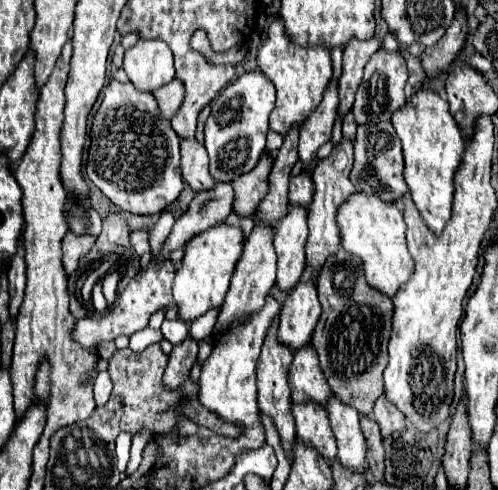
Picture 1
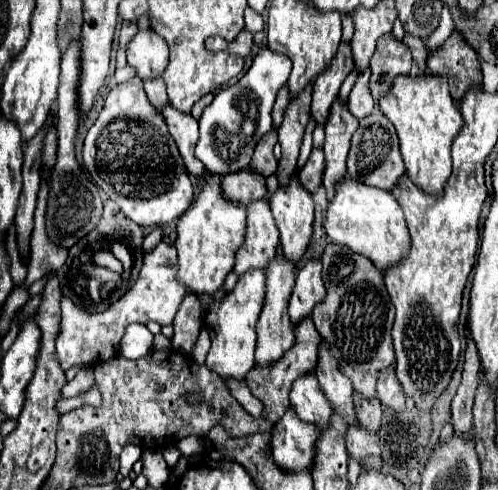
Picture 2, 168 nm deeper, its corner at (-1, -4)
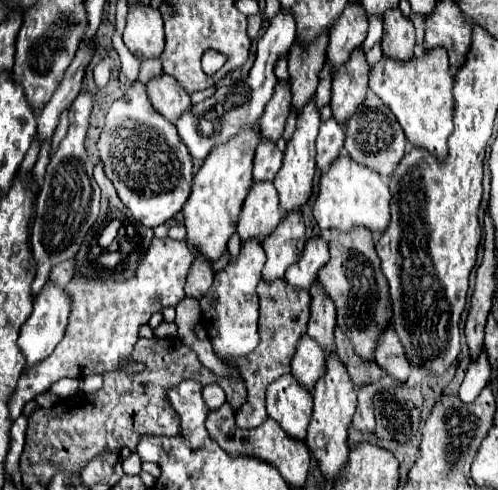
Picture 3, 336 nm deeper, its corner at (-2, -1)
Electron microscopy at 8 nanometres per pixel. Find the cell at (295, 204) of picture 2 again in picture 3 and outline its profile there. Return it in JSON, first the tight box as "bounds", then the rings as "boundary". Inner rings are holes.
{"bounds":[274,101,320,215],"boundary":[[[312,101],[310,105],[306,105],[306,109],[302,109],[302,113],[298,117],[296,133],[290,139],[290,143],[286,145],[282,169],[274,177],[274,187],[276,187],[278,195],[280,195],[280,209],[282,209],[284,215],[294,213],[294,211],[302,211],[302,205],[306,205],[306,201],[312,195],[312,179],[314,179],[314,173],[316,173],[314,139],[318,135],[318,125],[320,125],[320,111],[316,109],[316,103]]]}

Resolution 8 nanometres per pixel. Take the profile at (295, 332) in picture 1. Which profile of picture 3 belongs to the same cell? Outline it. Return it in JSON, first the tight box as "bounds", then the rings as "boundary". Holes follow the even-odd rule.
{"bounds":[286,237,330,291],"boundary":[[[320,237],[308,239],[300,261],[294,263],[286,271],[286,281],[294,289],[306,289],[306,291],[310,291],[310,287],[318,279],[318,271],[322,269],[322,265],[328,263],[328,259],[330,259],[330,253],[328,253],[326,241],[320,239]]]}

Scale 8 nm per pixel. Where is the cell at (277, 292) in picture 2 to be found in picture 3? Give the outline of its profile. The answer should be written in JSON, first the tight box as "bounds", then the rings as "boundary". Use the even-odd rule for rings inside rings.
{"bounds":[262,213,304,283],"boundary":[[[300,213],[284,215],[278,229],[270,235],[270,241],[266,241],[266,265],[262,269],[262,279],[266,283],[272,283],[276,279],[282,279],[286,269],[294,265],[304,251],[304,221]]]}

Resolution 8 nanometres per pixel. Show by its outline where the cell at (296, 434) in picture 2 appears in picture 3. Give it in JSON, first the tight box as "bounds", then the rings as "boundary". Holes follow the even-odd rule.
{"bounds":[266,377,312,441],"boundary":[[[280,377],[266,391],[268,413],[286,431],[288,437],[296,441],[306,439],[306,429],[312,421],[312,395],[290,377]]]}

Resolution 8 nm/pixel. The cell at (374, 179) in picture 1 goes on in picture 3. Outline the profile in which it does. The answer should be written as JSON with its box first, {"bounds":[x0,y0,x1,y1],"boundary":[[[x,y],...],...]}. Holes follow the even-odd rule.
{"bounds":[344,93,406,177],"boundary":[[[368,93],[364,103],[354,113],[354,117],[350,117],[350,121],[346,123],[344,147],[350,159],[354,159],[356,163],[376,171],[382,177],[390,177],[398,167],[402,155],[406,153],[406,139],[404,139],[402,127],[398,125],[398,121],[394,121],[394,115],[390,113],[390,109],[386,109],[386,105],[382,105],[382,101],[374,97],[374,93]]]}

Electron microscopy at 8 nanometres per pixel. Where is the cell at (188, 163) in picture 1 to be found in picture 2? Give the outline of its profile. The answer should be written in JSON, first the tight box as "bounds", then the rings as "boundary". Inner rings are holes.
{"bounds":[159,104,205,174],"boundary":[[[165,104],[165,108],[159,108],[159,112],[165,118],[165,124],[167,124],[171,136],[177,142],[177,148],[185,160],[187,170],[191,174],[203,174],[205,166],[193,156],[193,148],[195,148],[197,138],[199,138],[197,120],[191,114],[185,116],[183,112],[177,112],[171,104]]]}

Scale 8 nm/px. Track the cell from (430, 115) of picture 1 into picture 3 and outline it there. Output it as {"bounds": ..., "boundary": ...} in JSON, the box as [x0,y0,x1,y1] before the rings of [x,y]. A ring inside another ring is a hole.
{"bounds":[370,47,454,159],"boundary":[[[440,47],[434,51],[426,51],[424,57],[406,63],[382,57],[382,61],[376,63],[370,71],[370,89],[394,113],[406,133],[408,143],[432,153],[436,159],[448,157],[448,137],[454,127],[452,83],[454,77],[450,73],[448,55]]]}

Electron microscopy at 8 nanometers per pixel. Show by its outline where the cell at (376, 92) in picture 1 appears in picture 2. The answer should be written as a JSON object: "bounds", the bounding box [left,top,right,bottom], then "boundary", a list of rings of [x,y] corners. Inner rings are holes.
{"bounds":[371,32,411,98],"boundary":[[[393,32],[377,40],[377,48],[371,56],[371,92],[375,98],[381,98],[393,84],[395,76],[411,72],[411,50],[405,42],[397,40]]]}

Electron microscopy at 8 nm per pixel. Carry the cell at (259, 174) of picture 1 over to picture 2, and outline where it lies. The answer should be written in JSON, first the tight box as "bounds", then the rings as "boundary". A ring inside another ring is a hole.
{"bounds":[251,128,277,176],"boundary":[[[271,128],[269,136],[265,136],[265,140],[261,140],[261,144],[257,144],[257,148],[255,148],[251,168],[261,172],[263,176],[269,176],[277,170],[277,158],[273,156],[275,144],[277,144],[277,132],[275,132],[275,128]]]}

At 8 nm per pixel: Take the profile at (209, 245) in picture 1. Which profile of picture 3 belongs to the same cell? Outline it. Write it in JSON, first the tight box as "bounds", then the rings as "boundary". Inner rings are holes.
{"bounds":[182,129,260,263],"boundary":[[[256,129],[232,137],[226,145],[214,149],[214,153],[204,159],[200,171],[194,175],[192,193],[182,207],[186,243],[196,255],[204,257],[210,263],[216,263],[226,253],[228,239],[236,233],[244,199],[252,187],[252,159],[258,143],[260,141]]]}

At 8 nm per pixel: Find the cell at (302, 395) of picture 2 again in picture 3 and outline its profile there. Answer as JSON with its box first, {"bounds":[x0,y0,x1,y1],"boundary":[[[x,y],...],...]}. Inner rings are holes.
{"bounds":[290,337,326,393],"boundary":[[[302,337],[298,343],[298,353],[294,355],[290,375],[310,393],[314,391],[316,381],[326,375],[326,353],[322,353],[322,347],[314,345],[310,337]]]}

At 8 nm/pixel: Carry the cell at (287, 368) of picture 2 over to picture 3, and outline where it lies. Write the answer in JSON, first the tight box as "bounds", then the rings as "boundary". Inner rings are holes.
{"bounds":[230,279,312,429],"boundary":[[[286,279],[274,281],[274,285],[266,285],[264,281],[260,281],[258,297],[260,297],[260,345],[258,349],[254,349],[254,353],[250,353],[250,357],[244,357],[242,361],[230,361],[240,369],[244,385],[248,389],[248,401],[235,415],[236,425],[242,429],[258,427],[268,419],[266,389],[272,381],[290,373],[290,361],[296,353],[300,337],[306,333],[312,305],[310,293],[290,289]]]}

